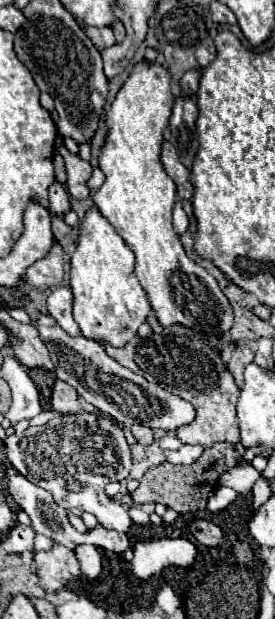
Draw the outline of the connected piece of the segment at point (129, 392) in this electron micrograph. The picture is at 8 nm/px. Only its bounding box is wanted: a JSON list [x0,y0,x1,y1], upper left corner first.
[36,315,194,431]

